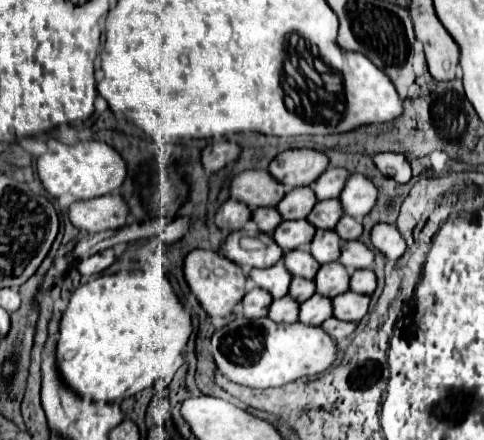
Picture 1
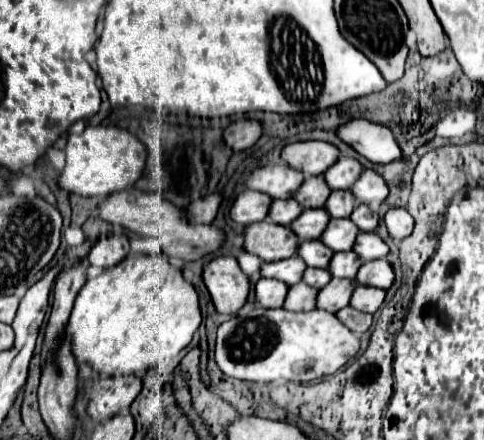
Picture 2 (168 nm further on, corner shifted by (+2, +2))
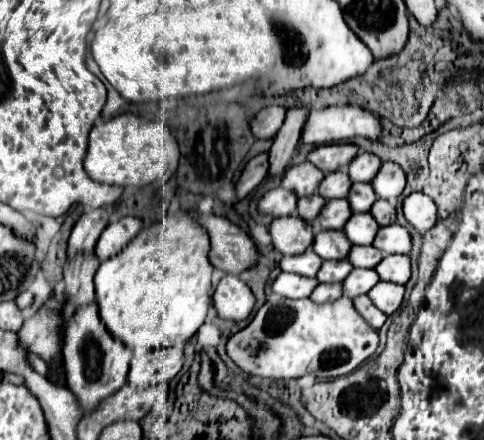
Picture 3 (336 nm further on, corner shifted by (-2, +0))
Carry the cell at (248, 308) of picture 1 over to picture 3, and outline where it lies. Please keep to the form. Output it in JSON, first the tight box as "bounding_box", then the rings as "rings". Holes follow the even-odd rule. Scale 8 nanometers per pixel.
{"bounding_box":[272,274,316,298],"rings":[[[278,274],[272,282],[272,292],[282,298],[308,298],[310,290],[316,288],[316,278],[300,278],[298,274]]]}

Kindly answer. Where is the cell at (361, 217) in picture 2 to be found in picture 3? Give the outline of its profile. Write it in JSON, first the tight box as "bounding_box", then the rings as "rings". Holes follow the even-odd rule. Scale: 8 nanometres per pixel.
{"bounding_box":[370,200,396,226],"rings":[[[376,200],[374,206],[370,208],[370,214],[378,222],[378,226],[388,226],[388,224],[394,224],[396,220],[396,208],[388,200]]]}

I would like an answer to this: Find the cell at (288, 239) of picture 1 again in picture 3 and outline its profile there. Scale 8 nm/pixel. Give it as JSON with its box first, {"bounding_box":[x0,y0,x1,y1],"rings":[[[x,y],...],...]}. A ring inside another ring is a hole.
{"bounding_box":[316,200,352,230],"rings":[[[328,200],[322,208],[322,212],[316,218],[316,224],[322,230],[340,230],[344,226],[344,222],[348,222],[348,218],[352,216],[352,212],[348,210],[348,200]]]}

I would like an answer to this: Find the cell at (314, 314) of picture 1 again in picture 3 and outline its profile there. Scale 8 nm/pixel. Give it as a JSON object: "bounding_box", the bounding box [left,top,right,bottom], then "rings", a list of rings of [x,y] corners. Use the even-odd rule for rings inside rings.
{"bounding_box":[342,270,378,300],"rings":[[[352,270],[342,282],[342,296],[354,300],[360,294],[368,294],[368,290],[378,282],[378,274],[374,270]]]}

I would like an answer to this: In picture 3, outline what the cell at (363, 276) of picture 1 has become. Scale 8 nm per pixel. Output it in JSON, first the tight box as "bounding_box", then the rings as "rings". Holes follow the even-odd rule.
{"bounding_box":[374,254,410,284],"rings":[[[400,254],[386,256],[374,270],[378,272],[380,280],[406,284],[410,278],[410,260],[408,256],[400,256]]]}

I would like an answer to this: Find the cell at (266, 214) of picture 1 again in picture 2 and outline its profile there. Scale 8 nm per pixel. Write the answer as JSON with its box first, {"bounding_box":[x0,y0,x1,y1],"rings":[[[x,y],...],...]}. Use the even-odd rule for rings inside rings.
{"bounding_box":[270,198,304,224],"rings":[[[294,198],[288,200],[274,200],[272,208],[270,208],[270,220],[276,224],[292,224],[292,220],[296,220],[302,214],[304,208],[300,208],[300,202]]]}

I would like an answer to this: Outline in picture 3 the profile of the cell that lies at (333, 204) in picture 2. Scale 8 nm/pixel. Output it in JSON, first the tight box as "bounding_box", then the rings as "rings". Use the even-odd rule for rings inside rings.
{"bounding_box":[348,184,376,214],"rings":[[[352,184],[348,192],[348,204],[354,214],[358,212],[368,212],[372,208],[372,202],[376,202],[376,194],[372,186],[368,184]]]}

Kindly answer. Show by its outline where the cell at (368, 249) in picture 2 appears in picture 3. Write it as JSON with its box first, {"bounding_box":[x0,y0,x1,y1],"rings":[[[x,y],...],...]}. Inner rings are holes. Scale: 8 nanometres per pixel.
{"bounding_box":[372,224,410,256],"rings":[[[398,224],[384,226],[378,230],[372,246],[378,248],[384,256],[408,254],[410,252],[410,234],[404,226],[398,226]]]}

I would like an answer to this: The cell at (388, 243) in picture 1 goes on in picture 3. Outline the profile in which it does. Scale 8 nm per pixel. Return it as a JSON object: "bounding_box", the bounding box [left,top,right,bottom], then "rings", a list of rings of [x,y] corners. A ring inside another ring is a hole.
{"bounding_box":[402,192,436,234],"rings":[[[416,192],[404,198],[402,210],[408,224],[412,224],[420,234],[428,232],[436,224],[436,204],[426,194]]]}

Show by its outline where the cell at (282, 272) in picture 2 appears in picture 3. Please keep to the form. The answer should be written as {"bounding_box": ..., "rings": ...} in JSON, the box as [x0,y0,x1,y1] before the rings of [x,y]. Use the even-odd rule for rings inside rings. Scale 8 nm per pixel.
{"bounding_box":[280,248,322,278],"rings":[[[308,248],[304,254],[284,256],[280,260],[280,270],[282,272],[300,274],[300,276],[306,276],[306,278],[314,278],[316,272],[320,270],[320,266],[322,266],[322,258],[312,248]]]}

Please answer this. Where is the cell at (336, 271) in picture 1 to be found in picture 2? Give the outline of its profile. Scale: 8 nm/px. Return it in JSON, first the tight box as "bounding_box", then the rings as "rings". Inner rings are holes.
{"bounding_box":[328,250,362,280],"rings":[[[350,250],[350,252],[336,252],[328,268],[330,268],[334,278],[350,278],[350,280],[354,280],[360,266],[362,266],[360,256],[356,256],[356,252]]]}

